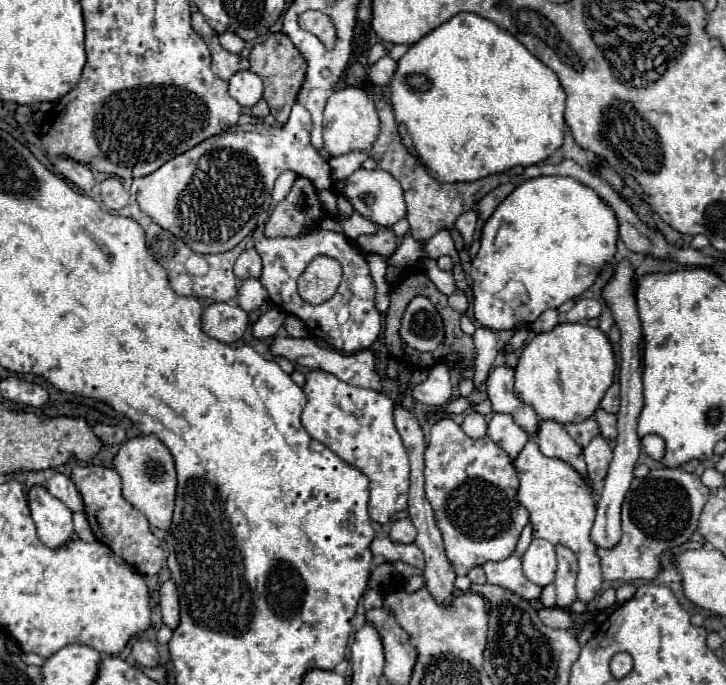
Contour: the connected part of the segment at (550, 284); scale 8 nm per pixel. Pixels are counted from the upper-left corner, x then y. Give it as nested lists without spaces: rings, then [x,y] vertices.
[[[537,176],[527,180],[497,206],[481,230],[481,248],[473,258],[471,270],[473,320],[493,332],[517,330],[521,324],[535,322],[545,310],[579,298],[595,284],[599,272],[615,260],[617,240],[617,216],[593,188],[567,176]]]

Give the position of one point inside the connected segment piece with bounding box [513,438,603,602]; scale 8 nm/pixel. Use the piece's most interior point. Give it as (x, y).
(560, 501)

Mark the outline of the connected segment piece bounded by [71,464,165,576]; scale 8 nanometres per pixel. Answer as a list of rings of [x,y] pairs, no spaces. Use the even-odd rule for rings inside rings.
[[[87,464],[87,466],[75,466],[71,470],[71,480],[83,496],[85,514],[93,524],[91,530],[93,530],[95,538],[99,542],[107,544],[119,558],[123,558],[125,562],[135,566],[137,572],[141,572],[145,576],[159,574],[159,570],[165,562],[161,542],[149,530],[147,518],[123,498],[123,494],[121,494],[121,476],[111,468]]]

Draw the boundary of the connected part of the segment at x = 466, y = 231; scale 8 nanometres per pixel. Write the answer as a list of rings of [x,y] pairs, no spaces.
[[[469,210],[469,212],[461,214],[461,218],[457,218],[457,222],[455,222],[455,228],[463,234],[465,250],[469,250],[469,248],[471,248],[471,240],[473,240],[475,224],[477,224],[477,212],[475,212],[475,210]]]

